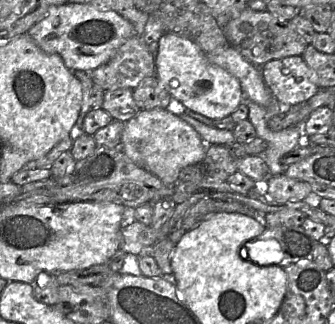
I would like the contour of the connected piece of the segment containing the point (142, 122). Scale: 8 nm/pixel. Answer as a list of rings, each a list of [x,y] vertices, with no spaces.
[[[164,108],[140,110],[125,122],[120,149],[135,164],[154,174],[167,186],[174,186],[180,170],[188,165],[201,165],[205,144],[197,131],[182,118]]]

